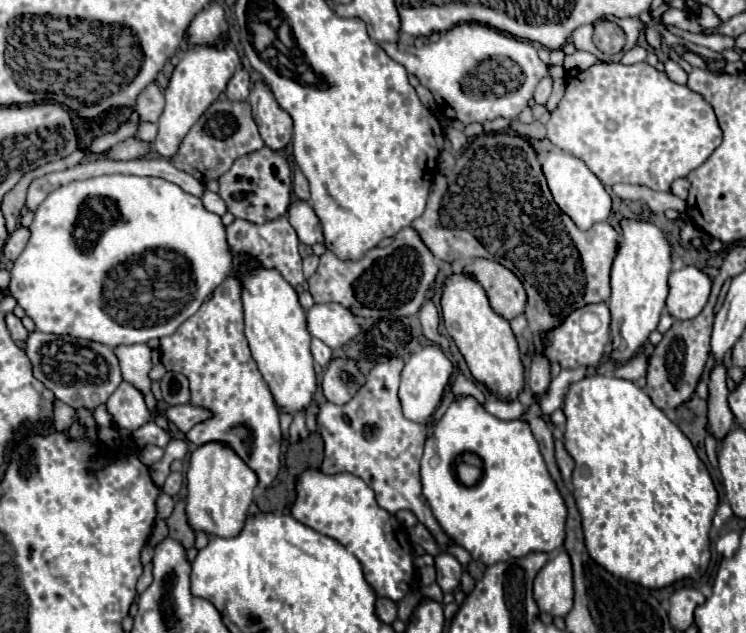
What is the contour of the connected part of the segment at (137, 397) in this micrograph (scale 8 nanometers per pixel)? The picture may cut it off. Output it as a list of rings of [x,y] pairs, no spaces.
[[[122,382],[108,398],[106,410],[112,416],[112,428],[138,430],[150,420],[150,412],[144,404],[144,396],[128,382]]]

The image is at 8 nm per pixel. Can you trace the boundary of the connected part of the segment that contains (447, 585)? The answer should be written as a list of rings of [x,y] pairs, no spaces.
[[[440,554],[434,558],[436,562],[436,582],[442,588],[442,592],[452,592],[460,584],[462,566],[452,554]]]

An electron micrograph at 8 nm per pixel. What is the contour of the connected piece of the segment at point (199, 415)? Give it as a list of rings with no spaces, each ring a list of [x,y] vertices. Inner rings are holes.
[[[182,404],[182,406],[168,406],[164,410],[164,416],[182,432],[188,432],[194,424],[210,418],[210,412],[192,404]]]

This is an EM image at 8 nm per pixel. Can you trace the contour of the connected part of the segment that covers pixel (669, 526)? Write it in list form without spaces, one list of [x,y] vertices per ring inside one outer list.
[[[600,374],[586,376],[570,386],[564,414],[564,446],[576,462],[572,486],[592,560],[616,578],[654,590],[684,578],[702,578],[710,564],[708,532],[716,514],[718,492],[704,462],[680,428],[634,382]]]

